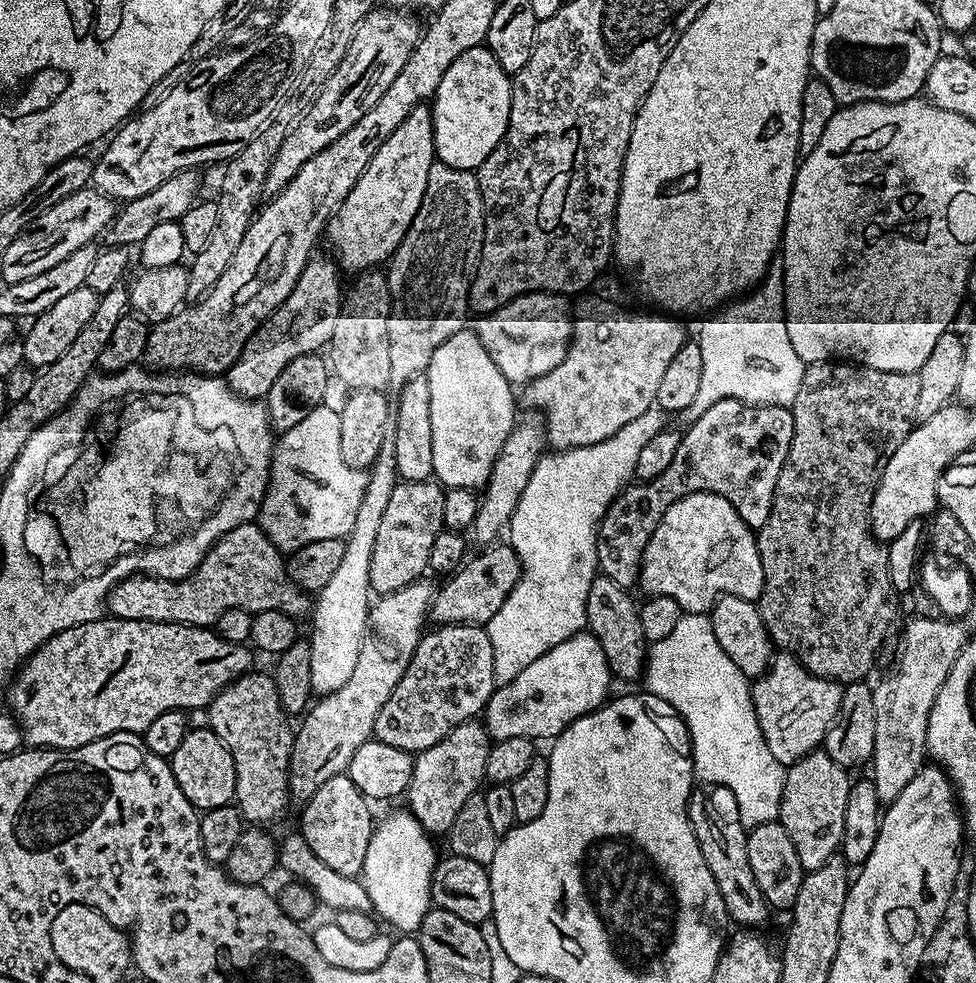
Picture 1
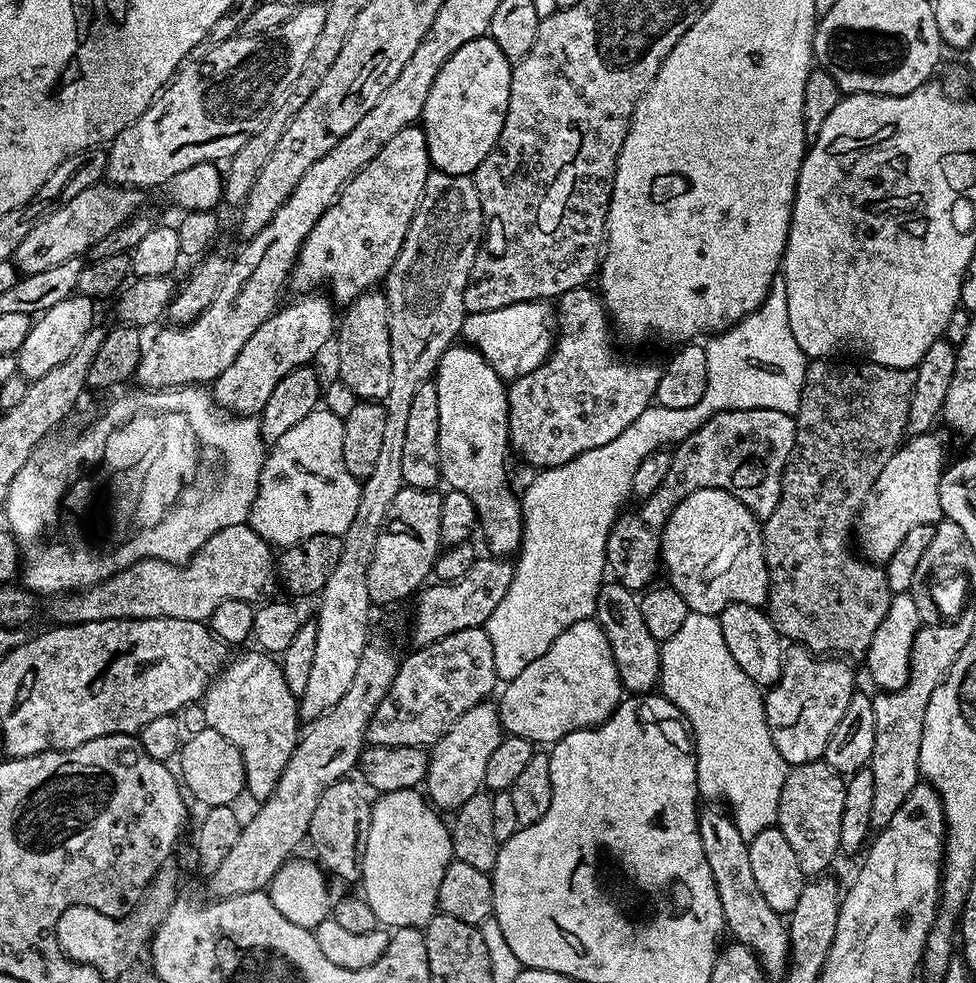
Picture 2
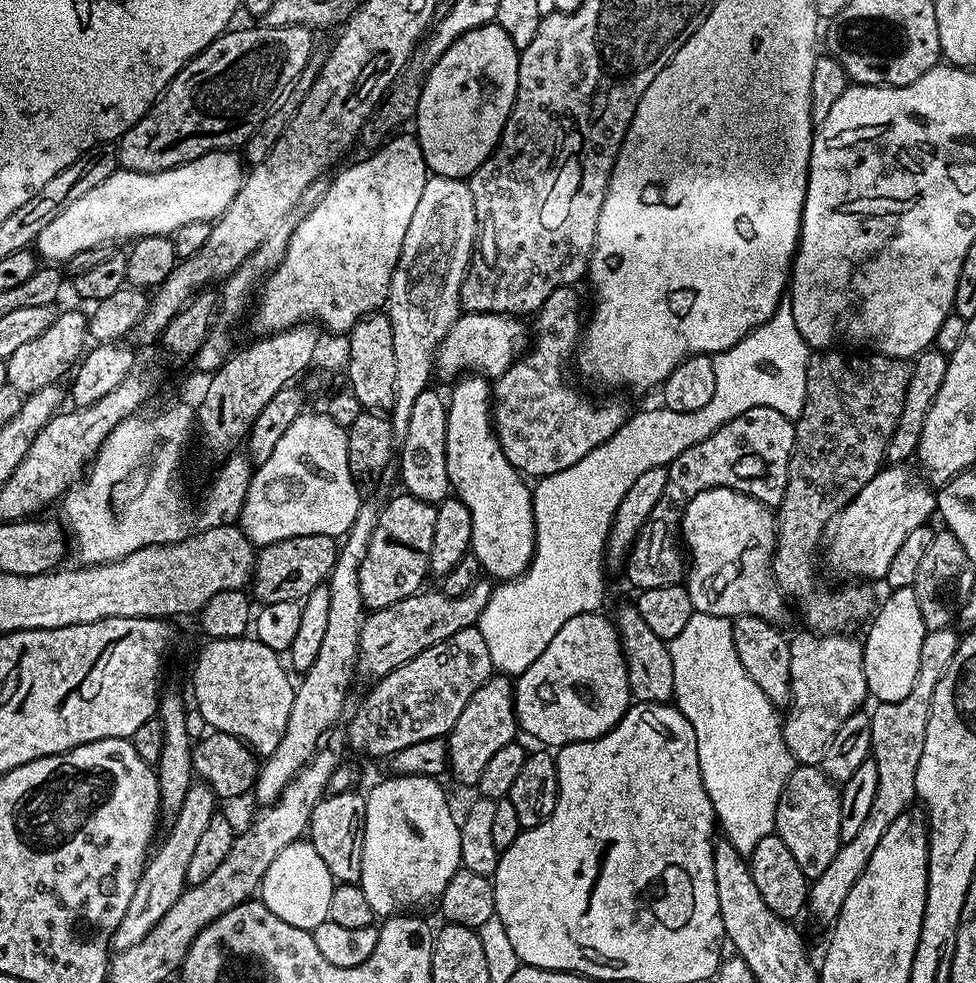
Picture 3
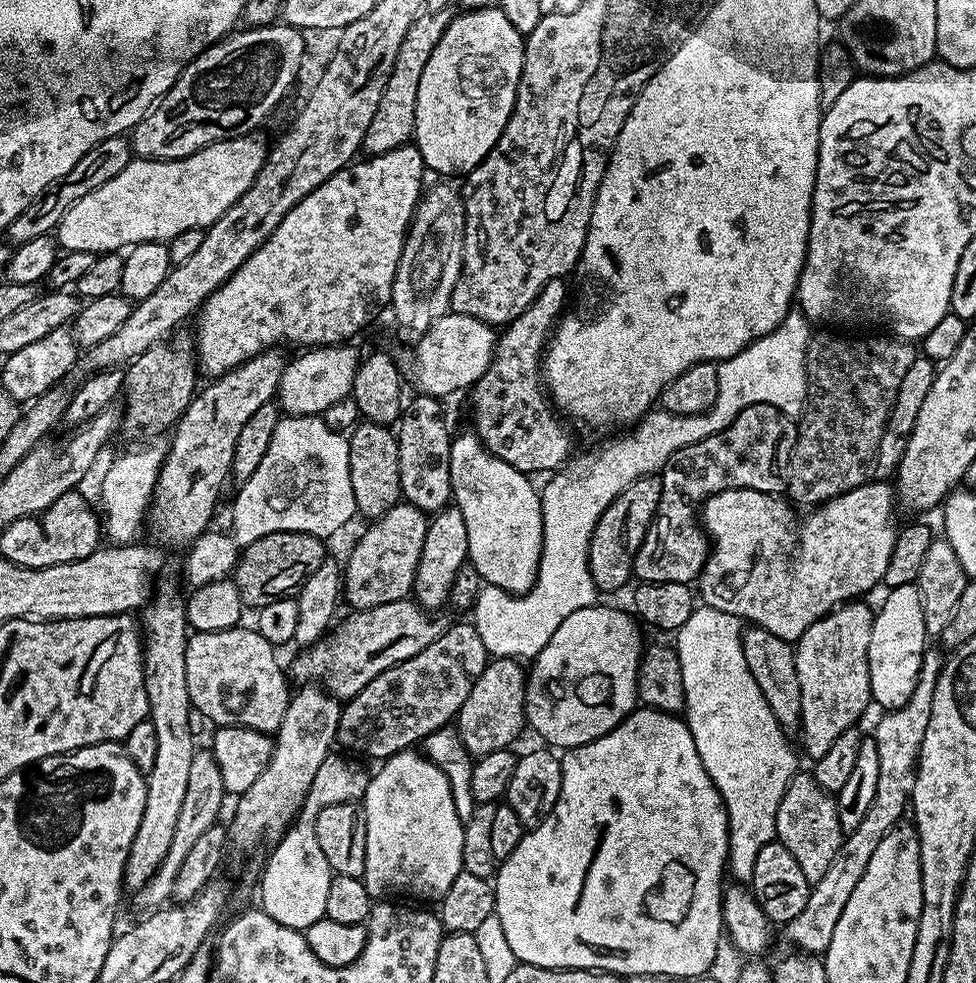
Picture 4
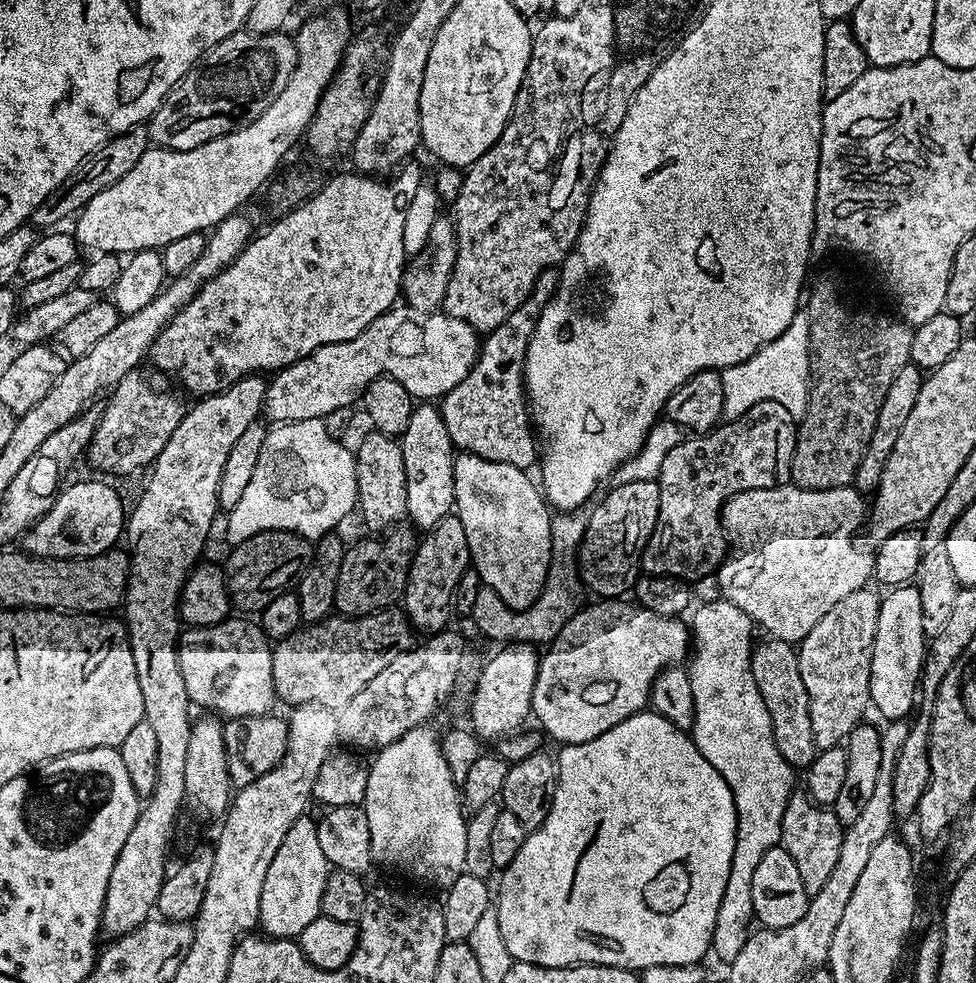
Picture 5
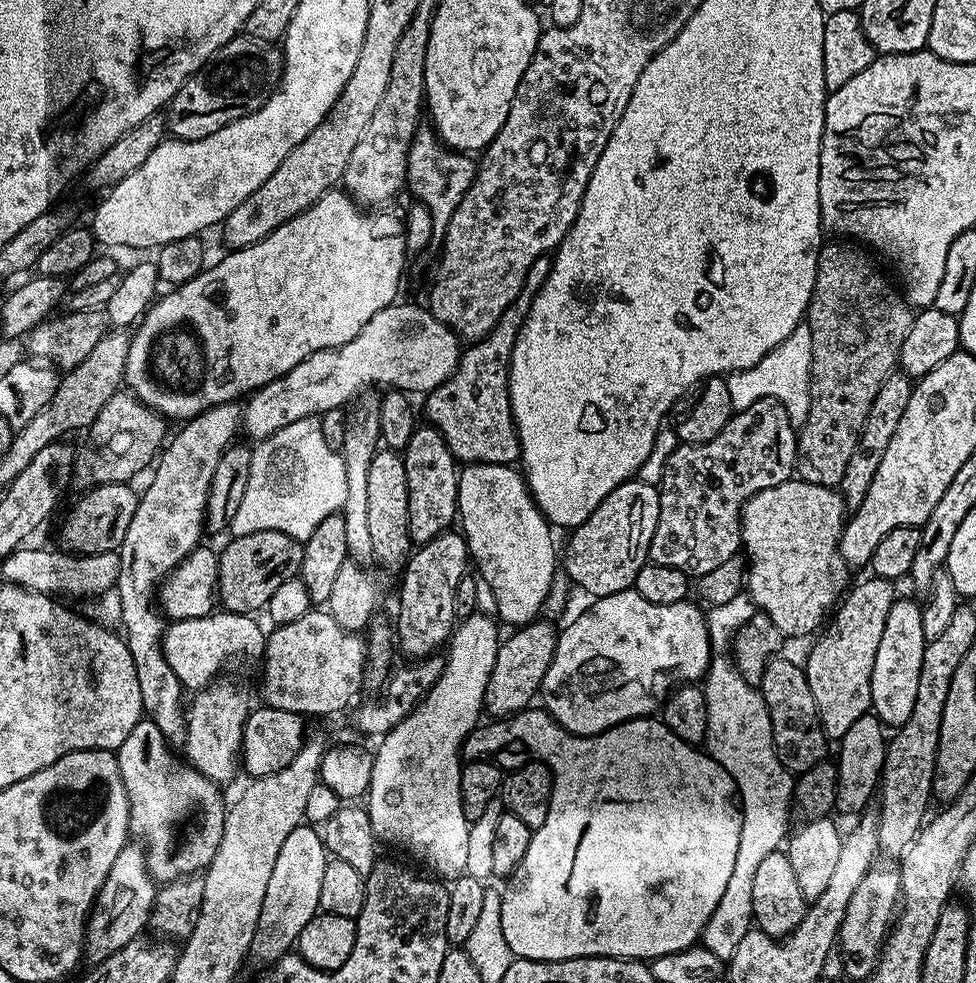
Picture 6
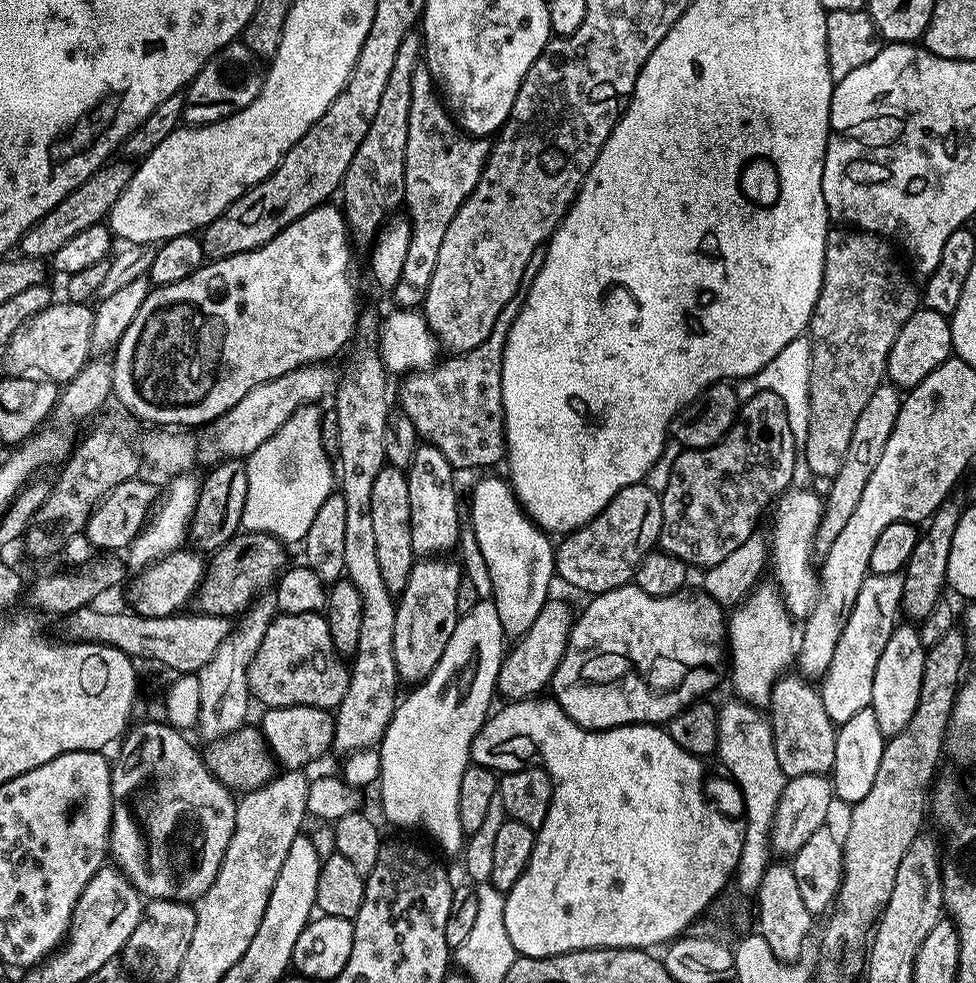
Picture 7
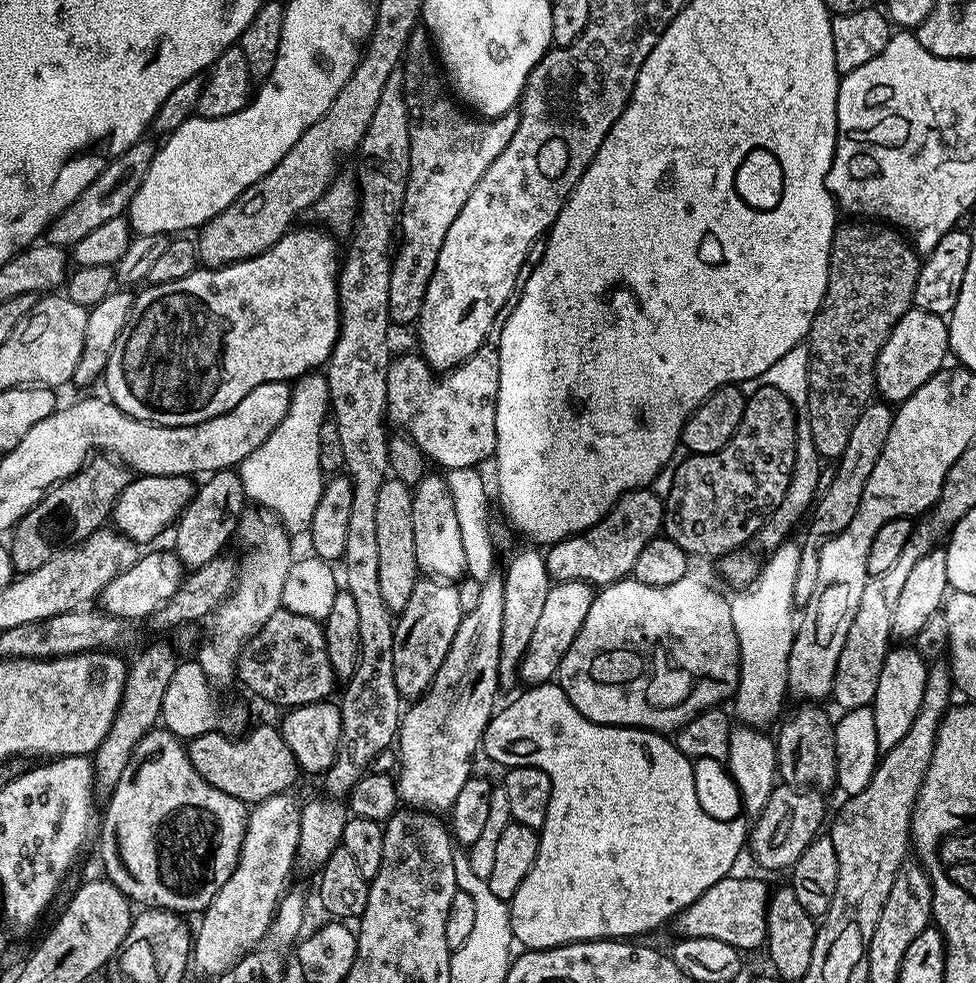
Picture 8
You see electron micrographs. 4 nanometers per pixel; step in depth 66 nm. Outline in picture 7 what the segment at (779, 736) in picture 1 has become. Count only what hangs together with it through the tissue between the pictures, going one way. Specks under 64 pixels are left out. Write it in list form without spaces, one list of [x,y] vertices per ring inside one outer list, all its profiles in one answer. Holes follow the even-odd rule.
[[[869,574],[862,582],[862,590],[858,590],[858,598],[850,610],[850,618],[846,618],[846,626],[842,626],[842,634],[834,646],[834,658],[830,658],[830,666],[818,684],[822,706],[826,706],[826,714],[830,714],[832,723],[837,726],[850,722],[850,718],[854,718],[858,710],[870,705],[878,660],[898,623],[896,612],[898,616],[901,611],[903,585],[904,577],[900,574]]]

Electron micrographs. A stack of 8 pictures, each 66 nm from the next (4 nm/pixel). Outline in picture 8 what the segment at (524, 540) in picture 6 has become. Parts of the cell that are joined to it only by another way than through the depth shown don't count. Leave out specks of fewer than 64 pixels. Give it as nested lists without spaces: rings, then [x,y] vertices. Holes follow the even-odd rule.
[[[532,546],[524,547],[528,548],[514,553],[508,569],[503,569],[502,572],[504,597],[502,598],[502,642],[498,654],[498,674],[500,683],[504,686],[517,683],[522,654],[526,654],[526,646],[530,646],[530,637],[534,635],[550,587],[544,552]]]

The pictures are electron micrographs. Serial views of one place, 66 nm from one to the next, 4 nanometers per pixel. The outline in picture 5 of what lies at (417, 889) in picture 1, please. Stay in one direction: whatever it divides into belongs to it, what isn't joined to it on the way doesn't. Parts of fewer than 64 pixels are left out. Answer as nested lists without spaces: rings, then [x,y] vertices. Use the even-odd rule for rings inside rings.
[[[432,726],[415,728],[406,734],[402,734],[402,738],[398,738],[398,742],[394,742],[390,746],[379,749],[375,753],[376,761],[371,761],[368,774],[369,781],[366,784],[365,798],[362,803],[364,813],[366,814],[366,822],[370,822],[370,846],[372,847],[372,859],[377,865],[385,864],[388,868],[397,868],[400,872],[409,872],[412,876],[417,876],[420,880],[429,880],[432,884],[437,884],[440,890],[447,890],[454,883],[457,876],[464,871],[464,863],[466,862],[466,816],[462,811],[462,801],[460,798],[460,789],[452,781],[450,774],[450,766],[446,766],[446,758],[440,749],[441,733],[435,732]]]

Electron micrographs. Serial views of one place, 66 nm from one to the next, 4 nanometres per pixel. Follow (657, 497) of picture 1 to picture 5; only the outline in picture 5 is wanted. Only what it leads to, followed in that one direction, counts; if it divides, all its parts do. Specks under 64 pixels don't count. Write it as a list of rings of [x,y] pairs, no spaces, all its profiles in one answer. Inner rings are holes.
[[[767,400],[750,406],[738,419],[721,423],[707,434],[681,439],[680,444],[666,454],[657,479],[659,518],[643,550],[641,571],[650,576],[678,577],[685,582],[708,575],[711,577],[723,564],[730,547],[720,521],[725,502],[734,493],[773,488],[791,477],[797,427],[797,421],[793,420],[786,406],[778,406],[778,402]]]

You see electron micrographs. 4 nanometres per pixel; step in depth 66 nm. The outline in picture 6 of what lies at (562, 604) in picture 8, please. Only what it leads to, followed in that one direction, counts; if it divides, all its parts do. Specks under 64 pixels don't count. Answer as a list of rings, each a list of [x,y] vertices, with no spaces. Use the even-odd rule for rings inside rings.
[[[547,619],[515,629],[513,636],[505,635],[500,641],[500,650],[494,658],[494,670],[490,670],[490,682],[486,686],[484,707],[492,718],[507,718],[516,712],[522,712],[537,699],[540,683],[554,658],[558,628]]]

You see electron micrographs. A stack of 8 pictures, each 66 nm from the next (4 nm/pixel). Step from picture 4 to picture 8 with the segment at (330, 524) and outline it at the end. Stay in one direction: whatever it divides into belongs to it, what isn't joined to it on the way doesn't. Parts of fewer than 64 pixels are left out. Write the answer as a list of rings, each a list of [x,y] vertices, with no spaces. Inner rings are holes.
[[[324,374],[301,376],[291,385],[292,397],[286,418],[274,426],[274,434],[240,463],[245,497],[257,509],[272,512],[289,533],[303,533],[314,518],[318,498],[326,483],[326,473],[318,462],[320,431],[330,416],[328,378]]]

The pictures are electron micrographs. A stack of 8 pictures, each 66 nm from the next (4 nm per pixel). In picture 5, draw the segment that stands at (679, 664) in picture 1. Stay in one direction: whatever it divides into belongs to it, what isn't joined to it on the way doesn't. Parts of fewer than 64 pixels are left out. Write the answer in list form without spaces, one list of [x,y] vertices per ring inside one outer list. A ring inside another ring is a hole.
[[[723,598],[708,600],[690,619],[690,663],[687,665],[690,686],[694,689],[694,722],[690,729],[692,741],[698,750],[726,778],[730,790],[734,794],[736,807],[736,841],[734,842],[734,862],[730,862],[730,878],[726,878],[726,890],[722,894],[722,902],[718,906],[718,918],[714,918],[714,934],[712,935],[711,955],[723,962],[731,962],[738,958],[742,946],[748,941],[750,929],[754,924],[750,885],[754,883],[754,869],[762,862],[762,854],[766,850],[780,844],[782,834],[782,814],[786,810],[788,800],[794,795],[792,776],[794,769],[788,765],[786,758],[778,754],[778,746],[774,746],[774,734],[770,726],[770,714],[766,714],[766,702],[762,702],[762,694],[758,694],[758,686],[752,673],[752,631],[754,625],[746,614],[746,610],[738,610],[734,602]]]

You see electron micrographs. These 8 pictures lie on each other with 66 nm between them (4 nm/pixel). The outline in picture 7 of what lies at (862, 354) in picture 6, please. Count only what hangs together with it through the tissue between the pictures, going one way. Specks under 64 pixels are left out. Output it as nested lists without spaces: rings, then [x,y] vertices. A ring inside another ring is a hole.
[[[836,226],[826,238],[824,251],[824,277],[818,302],[808,323],[807,335],[812,341],[812,365],[808,397],[810,398],[810,426],[806,430],[806,442],[802,446],[802,464],[816,476],[830,478],[838,474],[838,469],[846,458],[846,446],[850,446],[850,434],[866,407],[866,402],[874,395],[874,390],[885,383],[888,370],[890,346],[898,338],[898,330],[918,307],[918,288],[912,285],[910,277],[904,273],[902,265],[892,253],[893,245],[885,237],[875,232],[861,232],[851,226]]]

